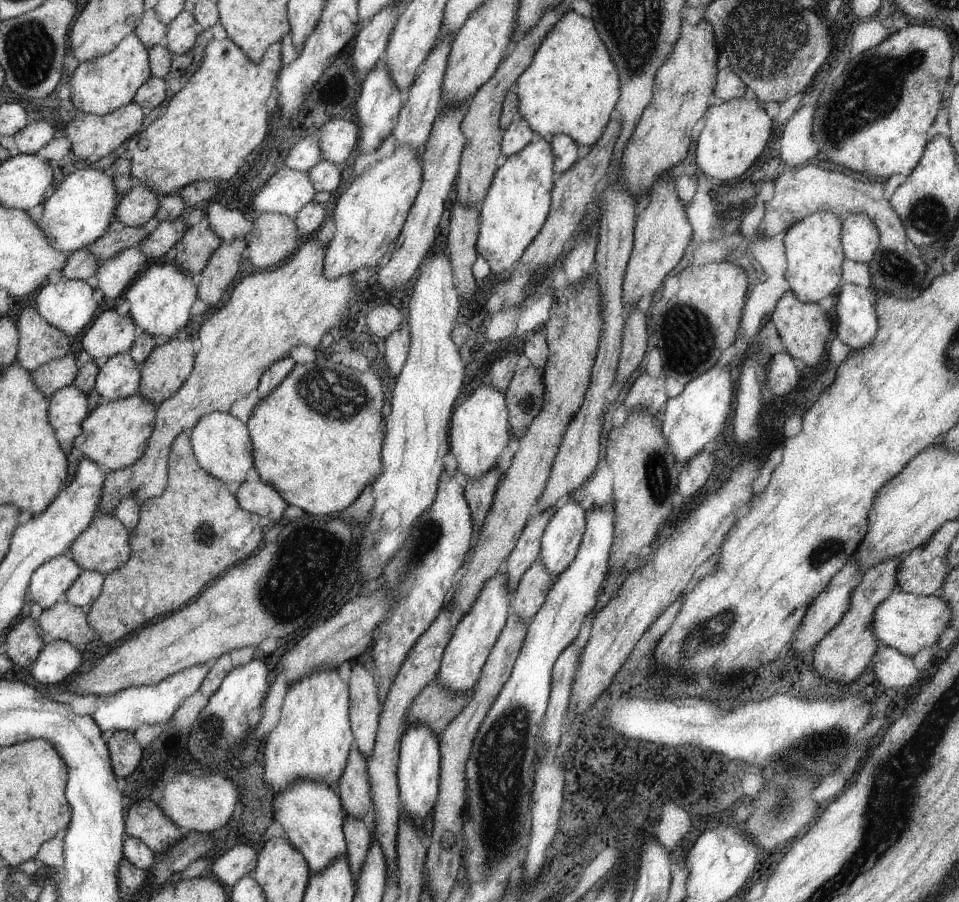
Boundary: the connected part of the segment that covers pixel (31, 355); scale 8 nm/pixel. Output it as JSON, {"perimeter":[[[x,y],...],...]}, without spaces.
{"perimeter":[[[35,306],[22,310],[17,318],[19,342],[16,364],[33,372],[52,360],[70,354],[72,339],[54,325],[48,324]]]}

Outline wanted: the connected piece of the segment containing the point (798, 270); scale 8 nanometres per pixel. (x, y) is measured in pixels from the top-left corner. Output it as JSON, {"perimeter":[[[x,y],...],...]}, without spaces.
{"perimeter":[[[820,211],[800,220],[785,232],[784,247],[787,257],[785,280],[789,289],[803,303],[818,303],[836,293],[842,283],[844,252],[840,242],[840,220],[829,211]]]}

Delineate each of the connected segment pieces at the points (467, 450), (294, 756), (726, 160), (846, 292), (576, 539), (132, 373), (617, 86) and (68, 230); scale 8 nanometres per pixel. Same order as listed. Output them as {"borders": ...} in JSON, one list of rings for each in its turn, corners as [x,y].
{"borders":[[[[487,381],[474,386],[474,392],[468,395],[466,401],[456,406],[452,416],[451,454],[456,458],[456,469],[467,477],[482,478],[488,470],[497,468],[498,458],[502,456],[508,440],[510,440],[510,426],[508,424],[507,400],[500,390],[492,388]]],[[[324,668],[322,672],[314,672],[312,676],[306,676],[302,680],[296,680],[294,684],[289,684],[289,690],[284,698],[284,704],[282,704],[282,712],[280,712],[280,720],[276,724],[276,728],[264,736],[264,742],[262,746],[262,752],[264,754],[264,768],[266,768],[266,782],[272,786],[272,792],[274,796],[280,794],[280,792],[286,792],[288,788],[292,788],[292,784],[296,784],[296,780],[312,780],[312,782],[322,782],[322,784],[328,784],[330,788],[336,789],[336,785],[343,776],[343,772],[347,767],[347,760],[350,758],[352,752],[352,744],[354,744],[355,736],[352,736],[354,730],[350,730],[350,722],[348,720],[348,686],[346,682],[340,678],[337,668]]],[[[727,67],[720,70],[718,78],[719,84],[716,84],[715,87],[716,99],[724,102],[718,104],[718,106],[712,106],[705,117],[706,126],[702,128],[696,142],[696,164],[708,179],[716,178],[716,180],[721,180],[722,184],[726,184],[726,182],[736,184],[736,178],[740,178],[758,160],[758,156],[766,148],[766,144],[770,140],[770,134],[772,134],[772,120],[764,112],[760,102],[756,102],[756,99],[744,98],[747,86],[744,85],[744,82],[732,68]]],[[[844,284],[836,294],[833,311],[837,320],[837,338],[851,351],[862,350],[876,340],[879,323],[876,298],[870,288]]],[[[566,499],[558,504],[555,514],[548,522],[541,539],[539,558],[544,560],[544,563],[548,566],[548,572],[552,572],[552,576],[555,578],[562,572],[567,571],[568,566],[575,561],[582,543],[582,534],[586,534],[587,528],[587,518],[584,518],[584,510],[576,504],[572,504],[570,508],[564,508],[564,502],[568,504]]],[[[127,353],[112,356],[99,370],[94,388],[102,401],[124,399],[139,392],[142,383],[141,365]]],[[[570,11],[559,20],[554,30],[544,40],[539,51],[535,53],[534,62],[519,77],[514,87],[519,99],[519,113],[531,129],[540,134],[545,140],[552,140],[552,149],[555,156],[556,174],[569,170],[578,161],[578,147],[592,147],[598,143],[600,136],[610,122],[610,112],[618,106],[621,96],[622,82],[619,81],[619,70],[599,36],[595,22],[591,19],[578,16]]],[[[86,167],[85,170],[76,170],[72,174],[68,174],[62,180],[60,186],[56,186],[44,200],[44,207],[41,219],[36,222],[43,229],[43,232],[50,238],[51,245],[62,252],[75,252],[87,248],[90,244],[94,244],[100,236],[106,234],[108,226],[115,220],[118,211],[120,197],[116,192],[114,180],[109,172],[102,170],[92,170]]]]}

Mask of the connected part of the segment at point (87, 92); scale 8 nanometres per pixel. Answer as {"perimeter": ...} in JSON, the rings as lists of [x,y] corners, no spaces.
{"perimeter":[[[133,33],[115,51],[100,59],[82,62],[74,73],[66,75],[65,82],[70,84],[69,100],[78,112],[98,116],[115,112],[131,104],[136,90],[151,76],[165,79],[170,73],[173,56],[164,43],[147,49]]]}

